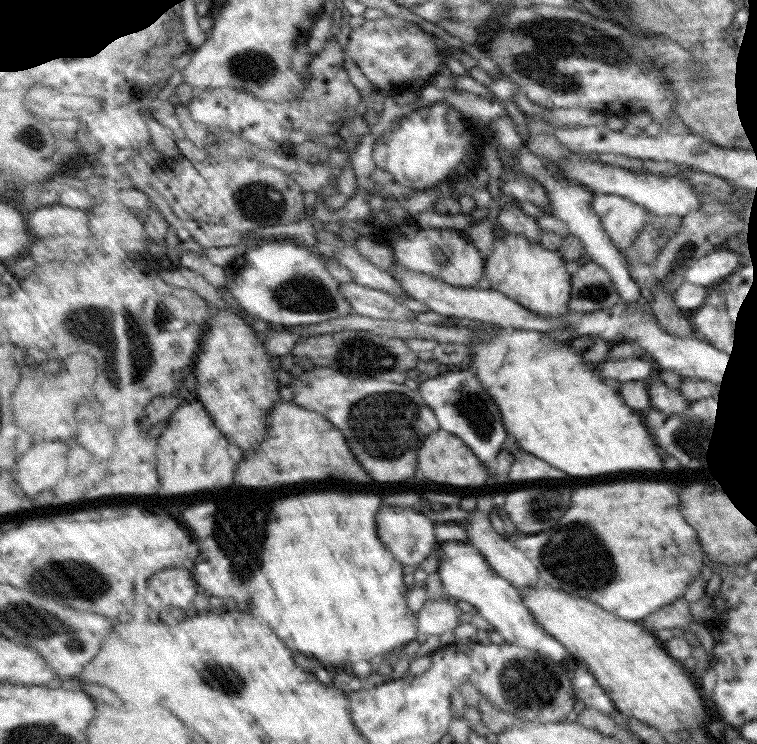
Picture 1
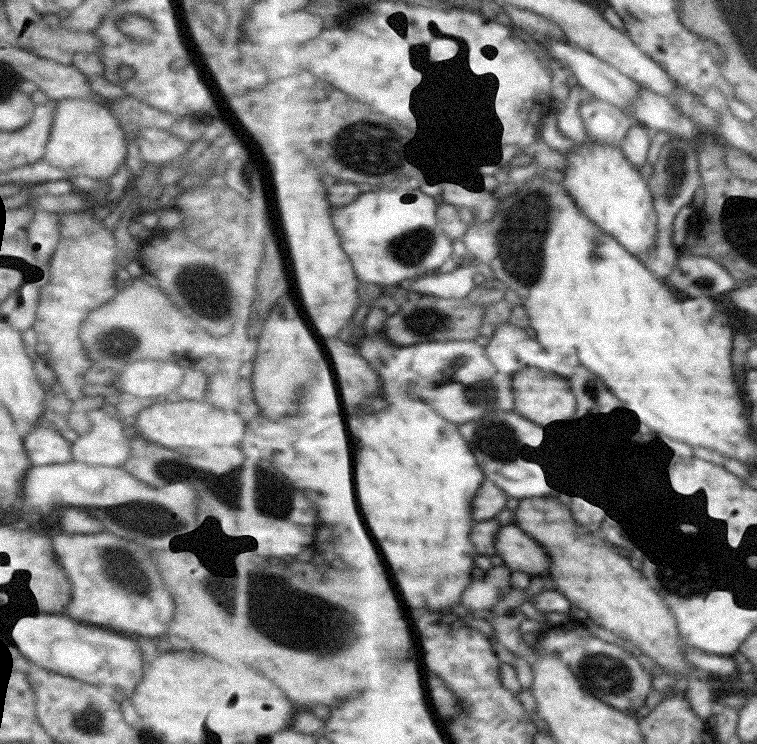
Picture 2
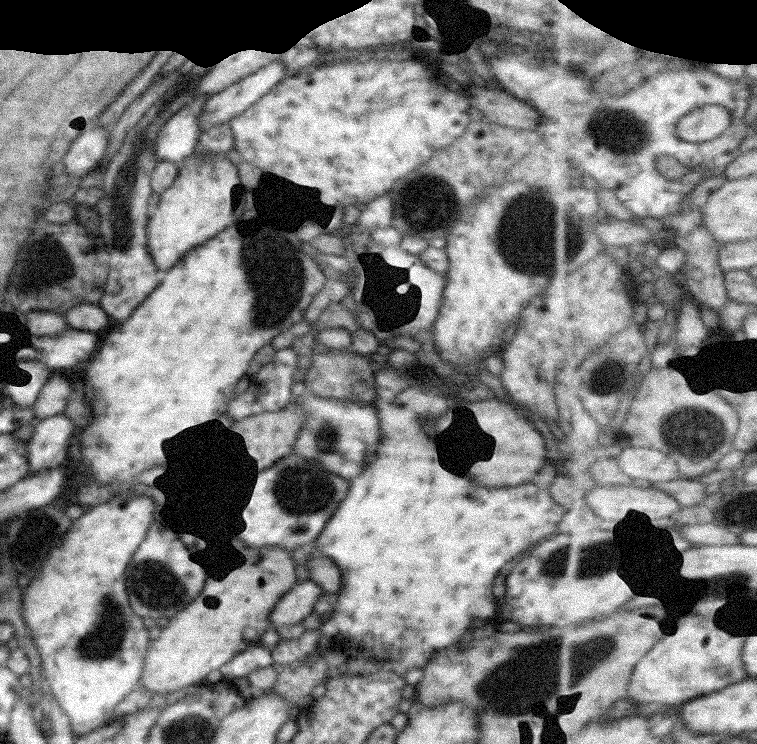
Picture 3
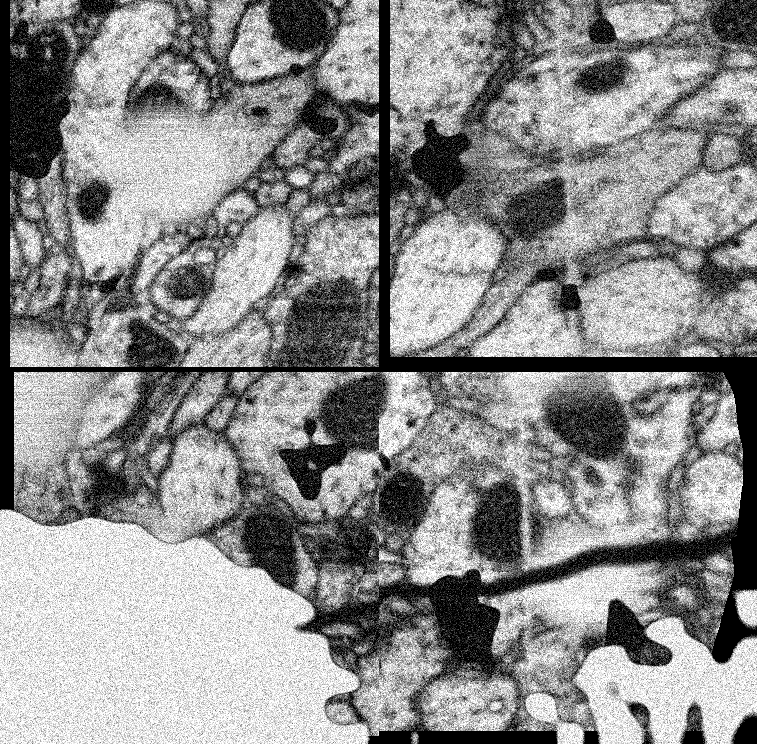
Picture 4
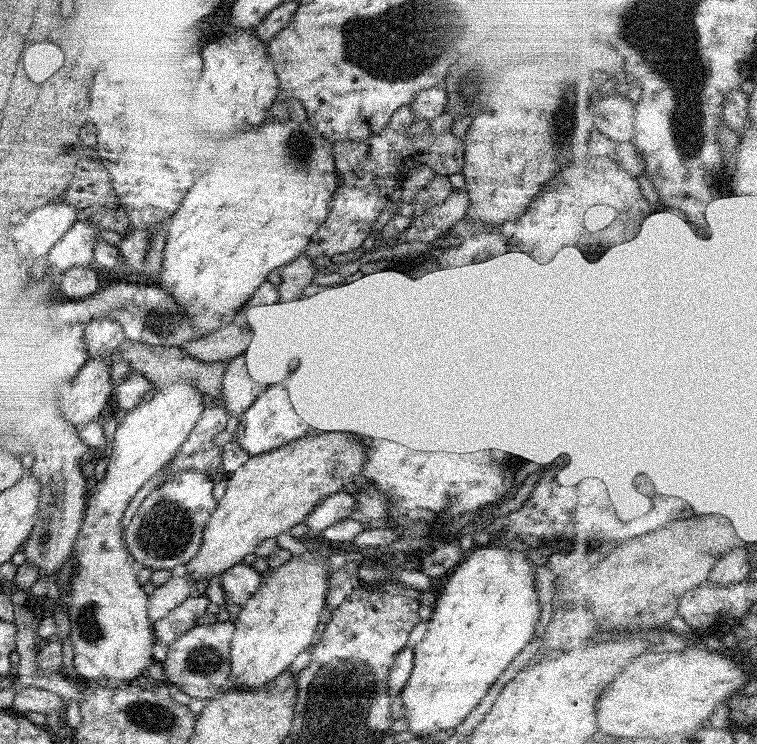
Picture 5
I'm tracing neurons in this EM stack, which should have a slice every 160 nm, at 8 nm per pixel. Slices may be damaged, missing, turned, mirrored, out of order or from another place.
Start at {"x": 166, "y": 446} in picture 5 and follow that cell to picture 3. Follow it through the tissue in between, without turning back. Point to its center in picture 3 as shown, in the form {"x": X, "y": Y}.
{"x": 90, "y": 646}

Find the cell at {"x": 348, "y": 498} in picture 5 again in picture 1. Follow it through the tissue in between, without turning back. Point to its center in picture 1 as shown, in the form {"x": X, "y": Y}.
{"x": 465, "y": 573}

